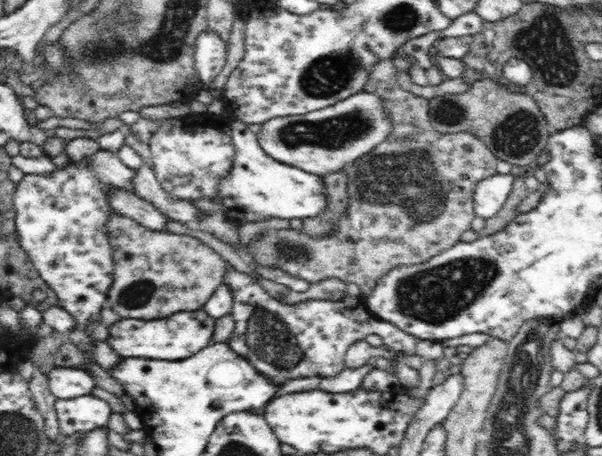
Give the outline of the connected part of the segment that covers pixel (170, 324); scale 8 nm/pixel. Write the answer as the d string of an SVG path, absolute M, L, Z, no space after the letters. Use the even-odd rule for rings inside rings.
M203 309L177 312L173 314L173 317L155 319L155 321L135 321L122 318L108 327L111 337L107 342L122 358L177 361L177 359L191 357L193 353L211 344L215 321L216 319L207 315Z

